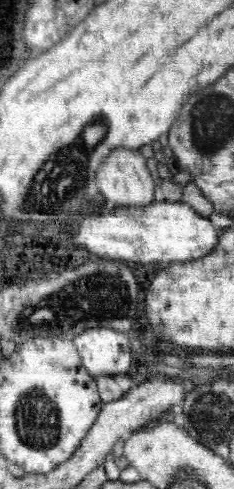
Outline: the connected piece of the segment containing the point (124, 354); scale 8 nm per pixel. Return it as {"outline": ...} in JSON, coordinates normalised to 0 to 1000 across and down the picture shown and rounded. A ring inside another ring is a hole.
{"outline":[[[402,667],[312,693],[350,748],[393,771],[538,765],[564,746],[547,681]]]}

